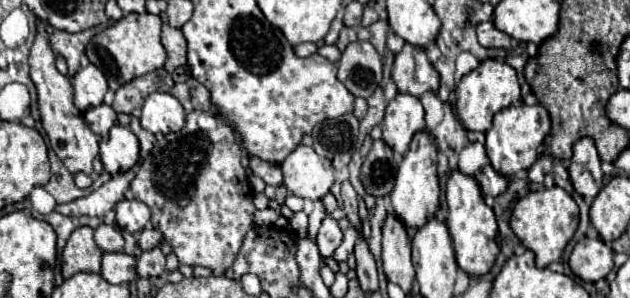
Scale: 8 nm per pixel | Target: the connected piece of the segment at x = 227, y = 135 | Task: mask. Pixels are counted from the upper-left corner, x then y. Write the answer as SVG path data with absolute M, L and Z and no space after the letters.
M191 111L187 113L187 123L181 131L169 135L157 135L157 143L151 149L149 157L141 163L135 179L131 181L133 197L149 205L151 223L159 229L165 241L173 247L179 263L201 265L221 275L235 261L245 233L253 223L253 191L249 189L245 169L241 165L241 145L235 139L235 133L211 111Z

